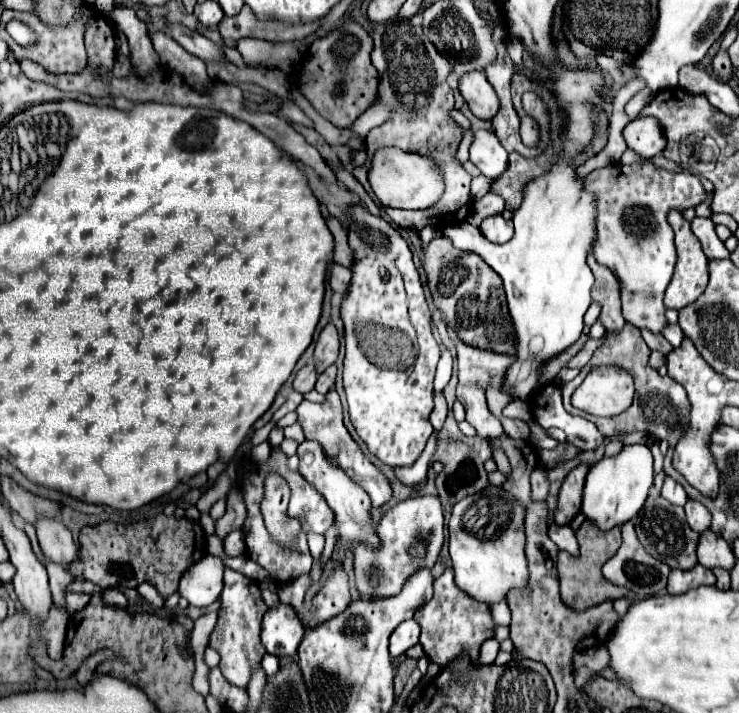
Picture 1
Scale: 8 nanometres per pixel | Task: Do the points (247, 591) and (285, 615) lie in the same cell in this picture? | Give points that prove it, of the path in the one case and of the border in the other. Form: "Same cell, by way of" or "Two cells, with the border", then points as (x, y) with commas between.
Two cells, with the border (267, 654), (267, 649), (263, 646), (263, 643), (261, 642), (261, 624), (263, 616), (269, 609)

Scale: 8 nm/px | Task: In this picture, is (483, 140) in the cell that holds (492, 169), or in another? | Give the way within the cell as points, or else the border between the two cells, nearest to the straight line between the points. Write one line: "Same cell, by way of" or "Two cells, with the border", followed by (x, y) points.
Same cell, by way of (487, 155)

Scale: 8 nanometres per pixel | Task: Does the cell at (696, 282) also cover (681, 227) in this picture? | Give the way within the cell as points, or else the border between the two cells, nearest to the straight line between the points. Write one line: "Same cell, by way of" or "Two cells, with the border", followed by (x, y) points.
Same cell, by way of (694, 255)

